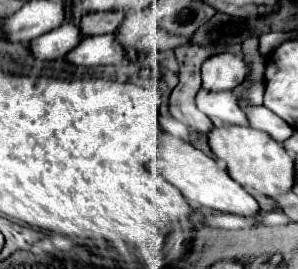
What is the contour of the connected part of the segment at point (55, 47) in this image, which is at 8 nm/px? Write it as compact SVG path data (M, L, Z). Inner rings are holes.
M66 22L38 38L34 38L28 44L30 54L36 60L56 60L68 54L76 44L80 42L80 30L78 22Z

